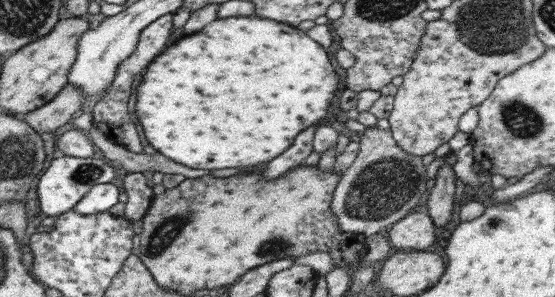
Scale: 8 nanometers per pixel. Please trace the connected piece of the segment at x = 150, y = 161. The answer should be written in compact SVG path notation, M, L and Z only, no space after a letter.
M93 128L88 131L91 135L91 141L94 145L101 149L105 159L110 163L115 164L119 168L133 173L141 173L144 171L159 171L164 173L179 173L185 175L189 179L197 179L203 175L209 175L209 171L205 169L192 169L161 155L147 155L145 152L133 153L121 145L109 140L99 129Z

